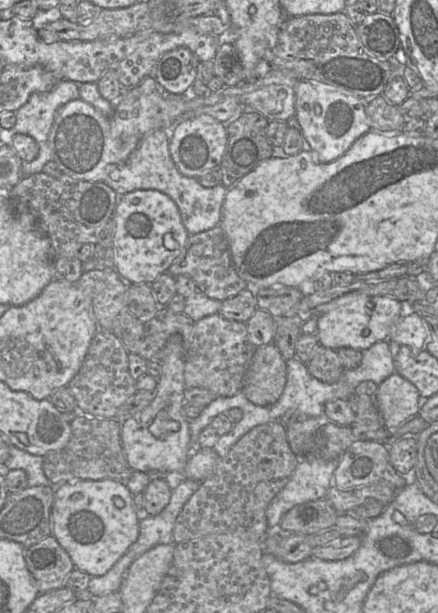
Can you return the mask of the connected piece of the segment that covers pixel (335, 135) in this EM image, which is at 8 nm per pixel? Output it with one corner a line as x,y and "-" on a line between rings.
299,80
295,86
294,120
319,161
329,163
338,159
356,140
372,130
365,111
368,100
345,94
320,81

